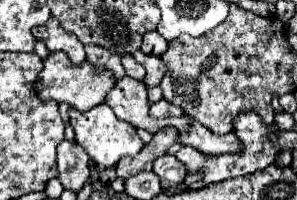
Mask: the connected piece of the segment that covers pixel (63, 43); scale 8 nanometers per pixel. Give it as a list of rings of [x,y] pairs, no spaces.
[[[50,18],[46,24],[34,28],[34,38],[42,40],[50,52],[66,52],[72,60],[72,64],[82,64],[86,60],[84,56],[84,44],[70,32],[62,30],[60,22],[56,18]]]

